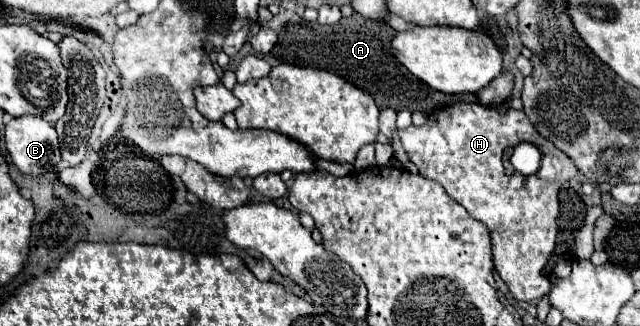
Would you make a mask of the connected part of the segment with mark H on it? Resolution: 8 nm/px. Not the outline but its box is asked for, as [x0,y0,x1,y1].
[399,102,577,302]

